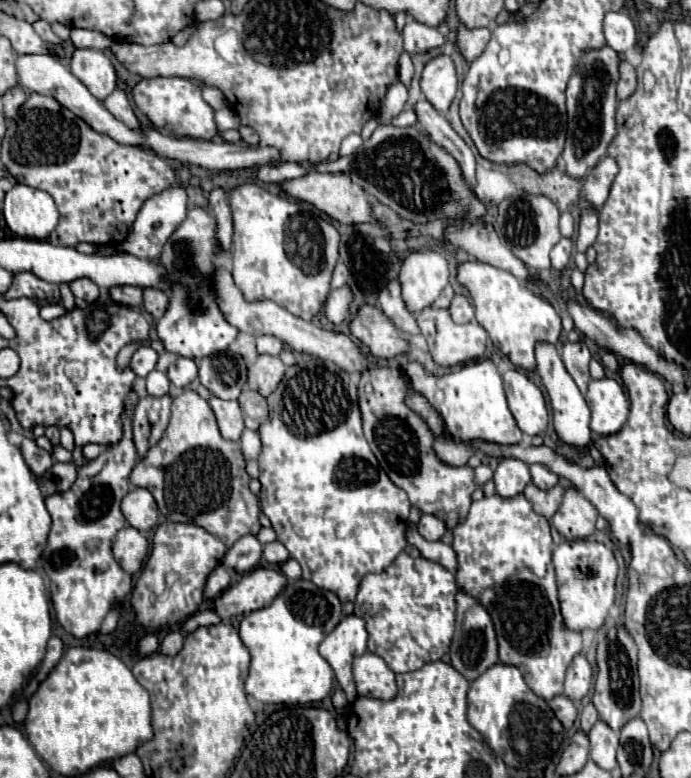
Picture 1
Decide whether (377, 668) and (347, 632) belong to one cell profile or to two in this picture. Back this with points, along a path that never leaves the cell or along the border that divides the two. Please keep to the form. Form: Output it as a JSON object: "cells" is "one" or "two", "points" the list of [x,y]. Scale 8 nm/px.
{"cells":"two","points":[[358,696],[352,674],[352,662],[356,656],[368,652]]}

